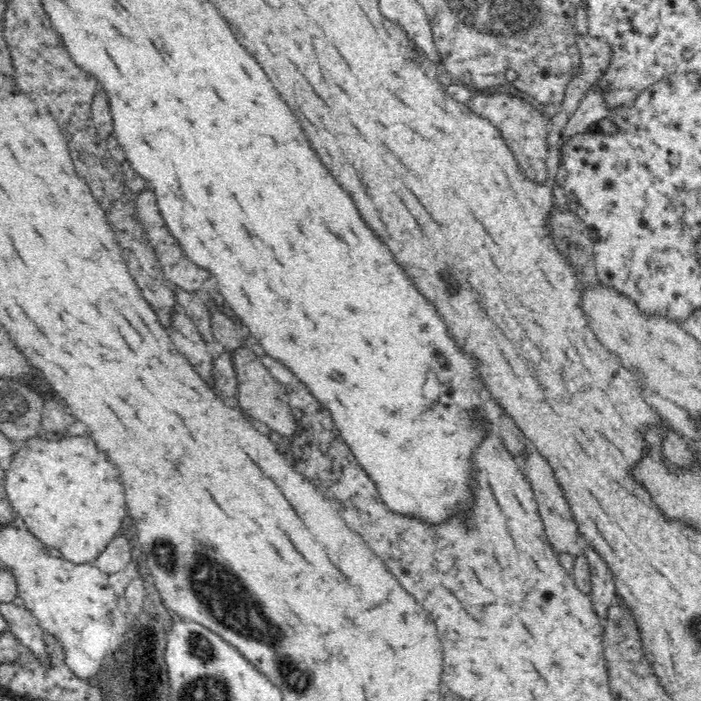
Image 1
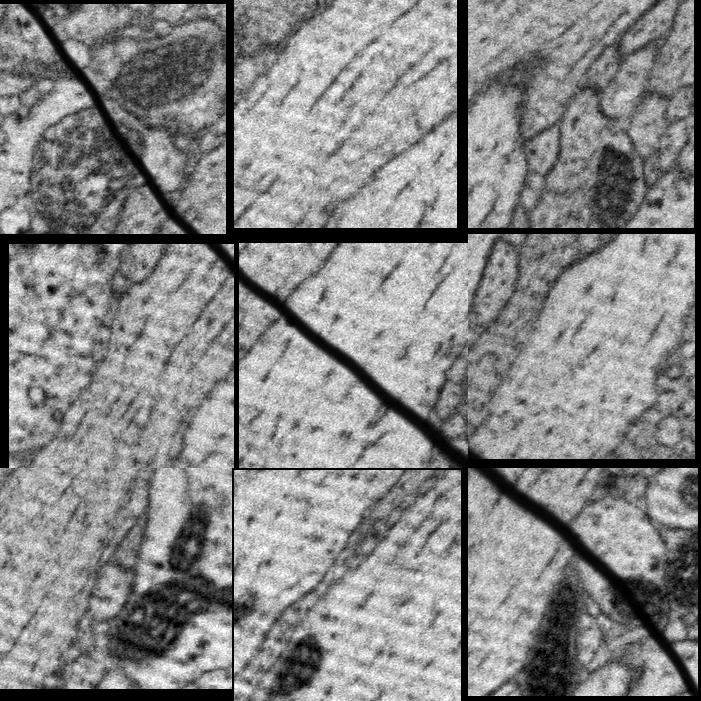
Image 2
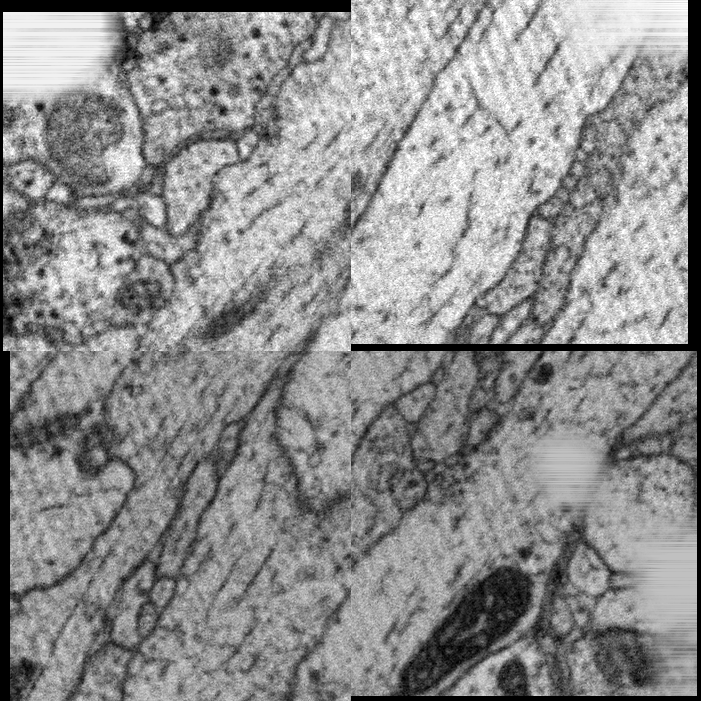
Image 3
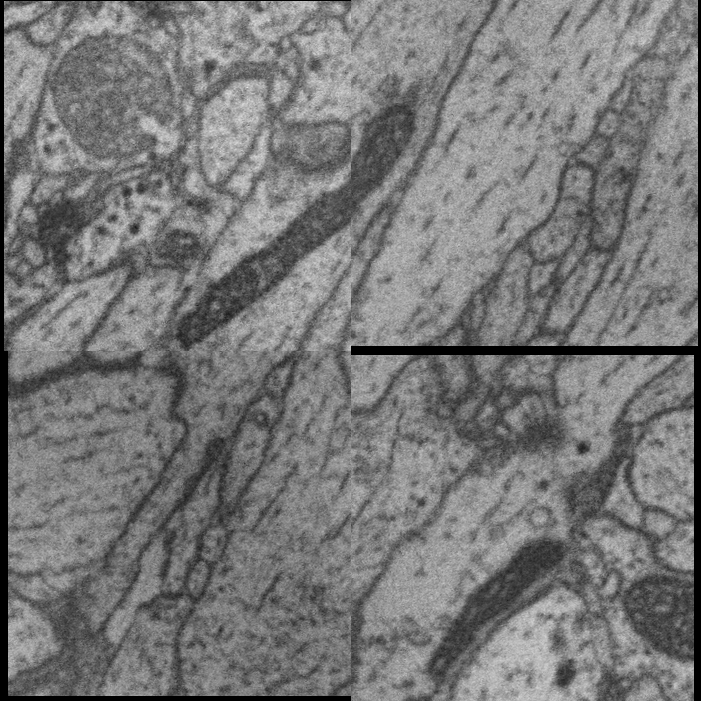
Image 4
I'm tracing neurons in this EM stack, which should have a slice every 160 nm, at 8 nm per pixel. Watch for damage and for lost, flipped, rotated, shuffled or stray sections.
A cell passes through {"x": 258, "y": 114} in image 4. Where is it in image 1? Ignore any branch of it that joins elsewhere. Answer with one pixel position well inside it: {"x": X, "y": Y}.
{"x": 524, "y": 130}

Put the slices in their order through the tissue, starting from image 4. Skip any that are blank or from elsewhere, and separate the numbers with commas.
4, 3, 1, 2

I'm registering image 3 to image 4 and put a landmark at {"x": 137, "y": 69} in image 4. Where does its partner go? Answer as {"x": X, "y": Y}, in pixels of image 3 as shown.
{"x": 116, "y": 109}

